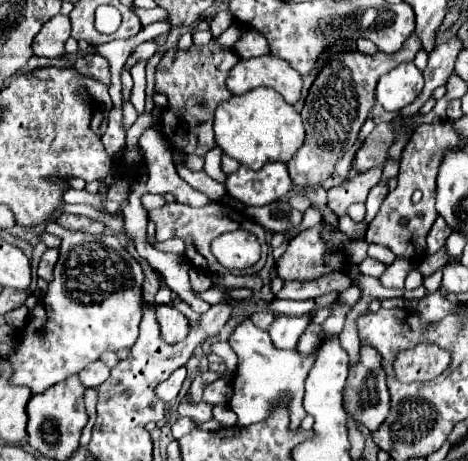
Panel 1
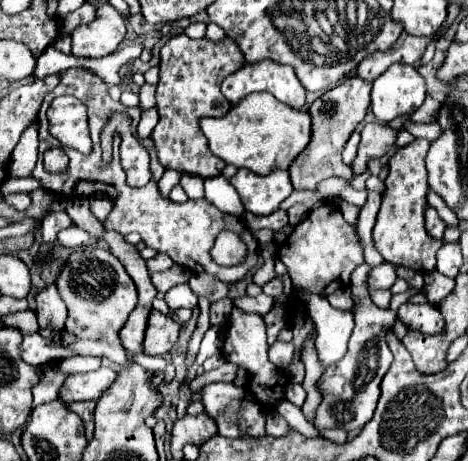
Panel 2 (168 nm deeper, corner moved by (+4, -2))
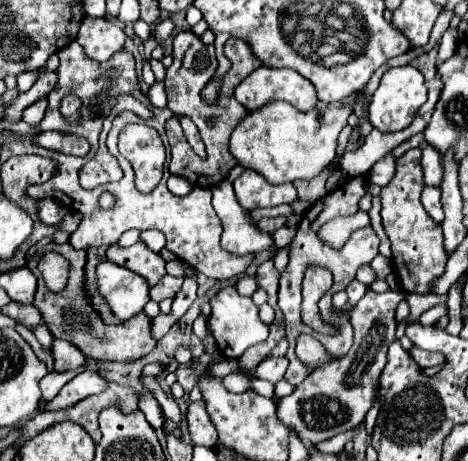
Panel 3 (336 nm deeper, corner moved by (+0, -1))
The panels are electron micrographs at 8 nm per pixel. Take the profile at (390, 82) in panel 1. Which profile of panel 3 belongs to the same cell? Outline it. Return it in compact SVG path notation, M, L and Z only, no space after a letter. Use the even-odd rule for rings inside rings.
M411 65L387 69L381 77L381 83L369 105L369 123L381 133L393 133L405 129L417 115L419 107L427 101L427 87L423 83L421 71Z

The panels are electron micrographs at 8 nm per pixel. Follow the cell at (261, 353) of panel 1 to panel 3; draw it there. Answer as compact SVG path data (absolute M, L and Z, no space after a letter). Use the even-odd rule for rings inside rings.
M229 285L229 287L221 289L211 299L211 315L207 319L207 327L217 341L219 353L225 355L225 357L233 357L233 359L243 355L245 349L257 345L257 343L263 343L269 335L269 327L259 319L257 305L251 301L251 297L239 295L235 285Z

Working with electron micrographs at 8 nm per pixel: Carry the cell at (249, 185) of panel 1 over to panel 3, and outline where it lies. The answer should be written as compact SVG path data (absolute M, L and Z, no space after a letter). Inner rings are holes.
M245 169L243 175L233 181L233 187L237 201L243 209L275 207L283 203L293 203L297 199L297 191L291 183L271 185L265 181L263 175L255 173L253 169Z

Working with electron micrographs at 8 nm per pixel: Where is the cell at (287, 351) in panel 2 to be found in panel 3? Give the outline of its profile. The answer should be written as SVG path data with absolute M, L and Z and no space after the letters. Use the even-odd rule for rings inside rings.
M267 357L255 367L255 377L265 379L269 383L277 383L283 379L287 365L289 365L289 361L285 357Z

